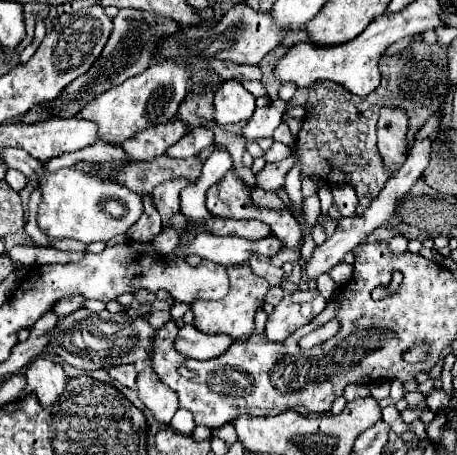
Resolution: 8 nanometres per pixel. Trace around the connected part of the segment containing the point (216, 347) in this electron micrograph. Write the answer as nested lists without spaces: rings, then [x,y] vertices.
[[[183,325],[175,339],[175,349],[179,353],[183,353],[185,357],[205,361],[205,359],[215,359],[215,357],[223,355],[227,351],[227,347],[231,347],[231,343],[233,343],[233,339],[227,337],[225,333],[207,335],[203,331],[195,329],[195,325]]]

